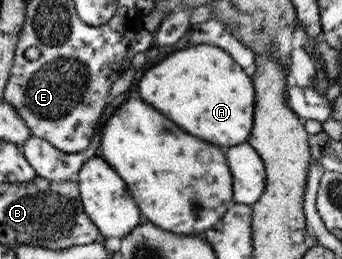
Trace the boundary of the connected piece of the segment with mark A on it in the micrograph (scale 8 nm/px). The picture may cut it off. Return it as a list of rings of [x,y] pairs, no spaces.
[[[200,44],[177,49],[145,72],[139,94],[153,108],[185,132],[224,149],[247,143],[254,123],[255,91],[252,78],[218,46]]]

